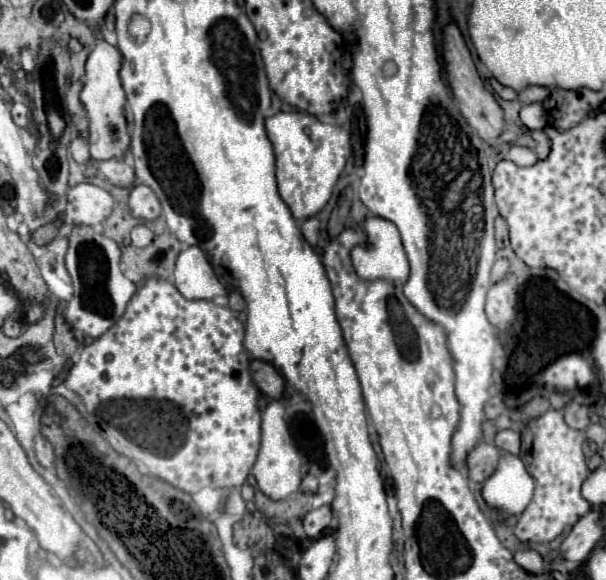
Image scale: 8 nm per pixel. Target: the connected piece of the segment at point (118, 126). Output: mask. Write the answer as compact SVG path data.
M94 27L96 31L96 45L94 51L86 59L86 79L84 87L80 91L80 101L88 113L88 145L90 145L90 157L94 161L106 161L106 159L126 159L130 151L130 133L124 117L126 109L126 93L120 83L120 61L122 53L118 47L106 43L100 35L100 27Z

